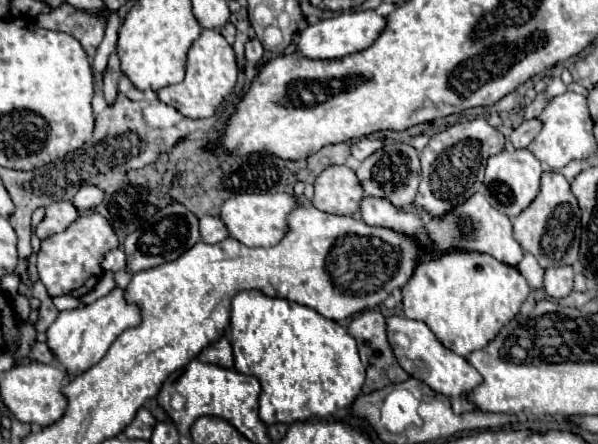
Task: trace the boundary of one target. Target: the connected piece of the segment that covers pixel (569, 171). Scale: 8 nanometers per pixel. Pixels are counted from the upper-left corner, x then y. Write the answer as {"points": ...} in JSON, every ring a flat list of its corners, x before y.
{"points":[[574,160,571,162,571,165,568,165,561,170,551,170,550,172,559,172,563,174,569,181,573,181,580,171,582,171,582,162]]}

